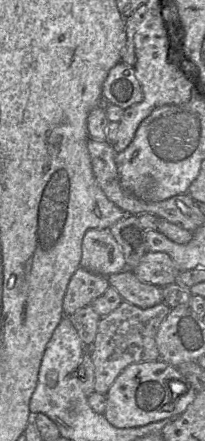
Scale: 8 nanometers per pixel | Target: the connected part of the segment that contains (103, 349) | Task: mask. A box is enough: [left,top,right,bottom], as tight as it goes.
[90,301,171,396]

